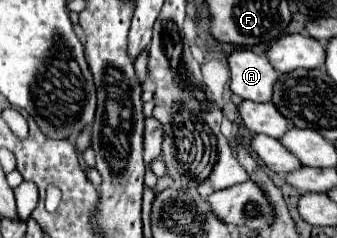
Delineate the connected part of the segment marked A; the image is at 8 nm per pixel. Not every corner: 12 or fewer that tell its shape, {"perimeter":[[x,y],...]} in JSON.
{"perimeter":[[240,48],[226,56],[230,90],[270,102],[278,72],[266,56]]}

